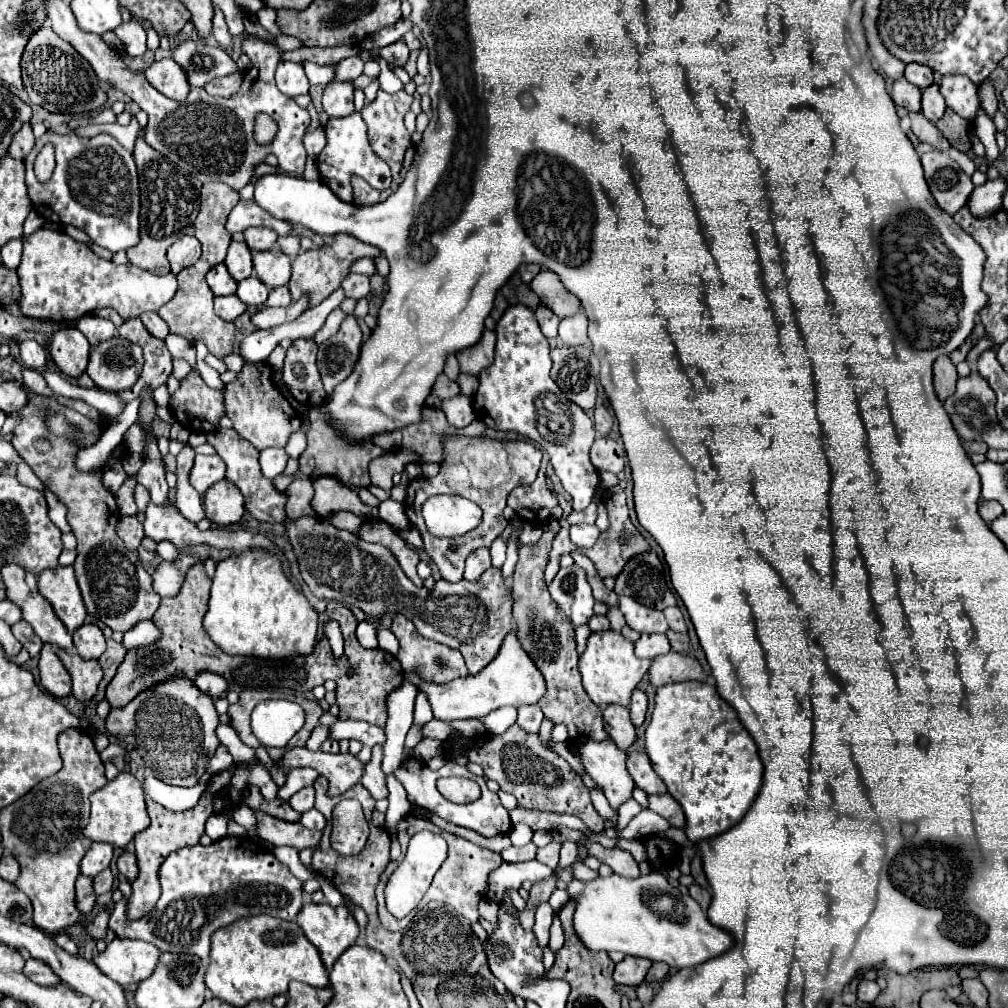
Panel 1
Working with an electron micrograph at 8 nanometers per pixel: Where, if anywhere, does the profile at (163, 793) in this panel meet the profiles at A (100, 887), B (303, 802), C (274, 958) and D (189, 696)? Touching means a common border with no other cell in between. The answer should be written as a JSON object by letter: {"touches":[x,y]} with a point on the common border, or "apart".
{"A":"apart","B":"apart","C":"apart","D":{"touches":[168,783]}}

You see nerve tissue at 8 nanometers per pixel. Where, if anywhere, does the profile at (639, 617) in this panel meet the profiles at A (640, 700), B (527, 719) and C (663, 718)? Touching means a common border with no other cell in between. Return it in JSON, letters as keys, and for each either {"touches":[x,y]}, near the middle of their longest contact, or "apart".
{"A":"apart","B":"apart","C":"apart"}

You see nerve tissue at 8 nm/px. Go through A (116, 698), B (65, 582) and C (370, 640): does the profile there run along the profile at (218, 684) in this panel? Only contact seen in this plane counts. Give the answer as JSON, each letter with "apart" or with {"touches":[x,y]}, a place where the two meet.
{"A":{"touches":[216,674]},"B":"apart","C":"apart"}

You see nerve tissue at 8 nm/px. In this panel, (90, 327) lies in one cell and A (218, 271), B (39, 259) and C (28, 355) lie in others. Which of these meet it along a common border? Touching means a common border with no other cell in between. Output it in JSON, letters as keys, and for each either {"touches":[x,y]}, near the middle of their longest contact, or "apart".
{"A":"apart","B":{"touches":[84,315]},"C":"apart"}

